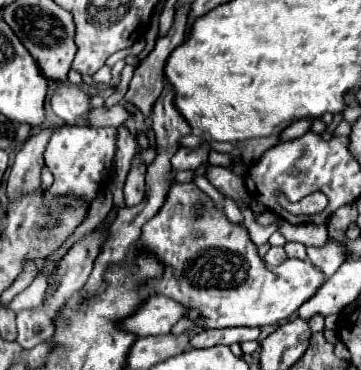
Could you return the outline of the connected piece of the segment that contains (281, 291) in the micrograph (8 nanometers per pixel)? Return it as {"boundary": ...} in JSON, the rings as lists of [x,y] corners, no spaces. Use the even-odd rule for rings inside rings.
{"boundary":[[[174,183],[162,209],[144,225],[136,241],[136,253],[154,255],[164,265],[160,279],[144,281],[144,291],[170,297],[186,311],[196,309],[200,317],[194,325],[202,329],[264,327],[288,319],[326,281],[324,273],[300,259],[268,267],[256,253],[258,247],[246,243],[250,239],[244,233],[248,229],[230,223],[194,183]]]}

